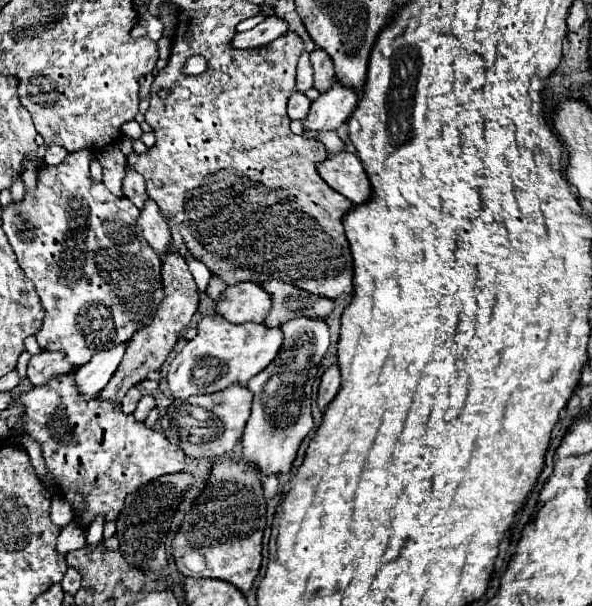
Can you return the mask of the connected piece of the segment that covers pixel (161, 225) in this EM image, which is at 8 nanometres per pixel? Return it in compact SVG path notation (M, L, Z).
M154 200L146 202L146 208L142 208L142 216L138 218L138 224L142 224L146 242L154 248L154 252L160 258L164 258L172 248L172 234L170 234L166 218L160 214Z

